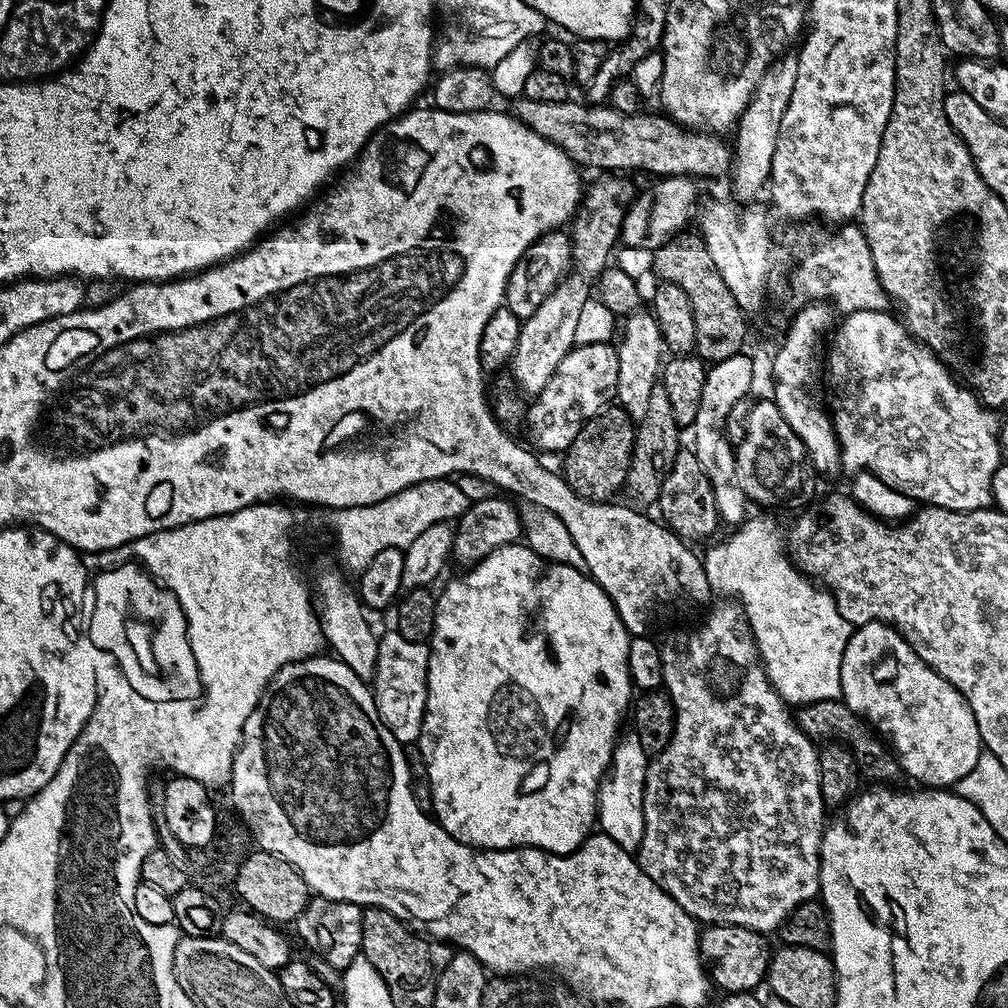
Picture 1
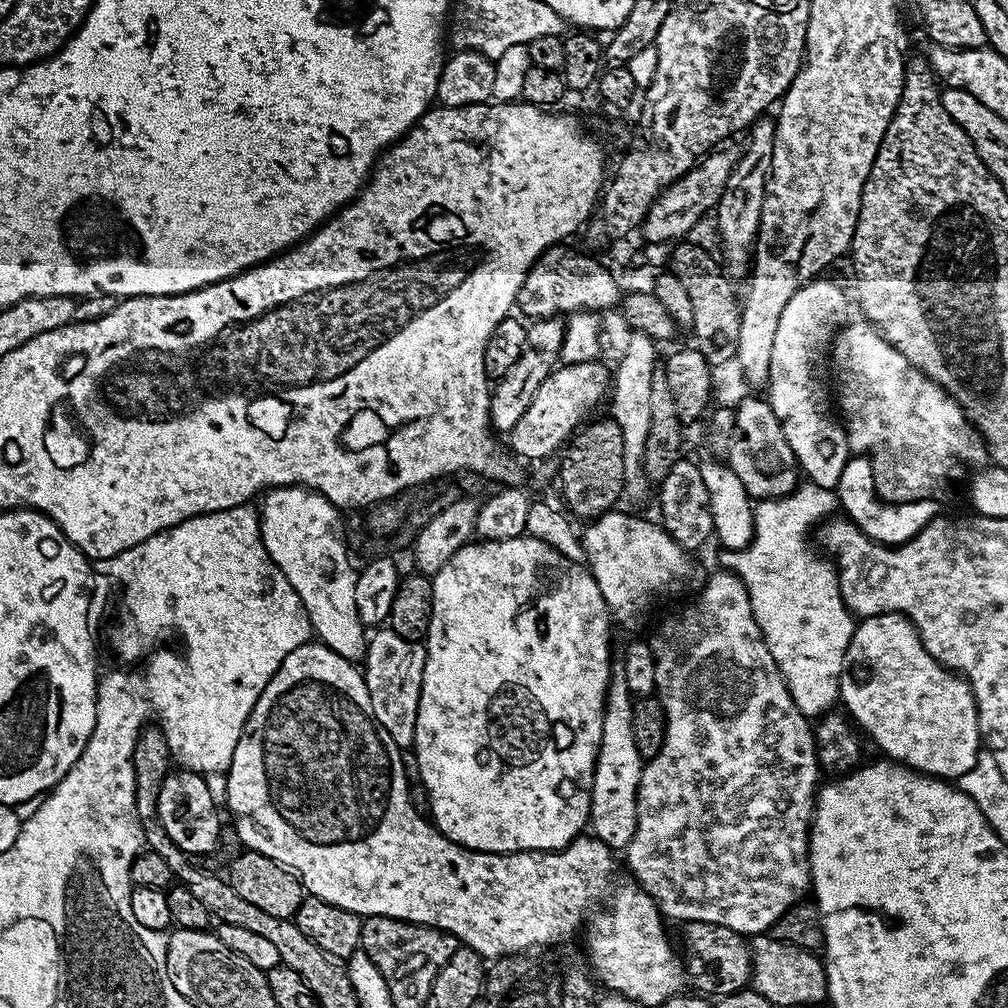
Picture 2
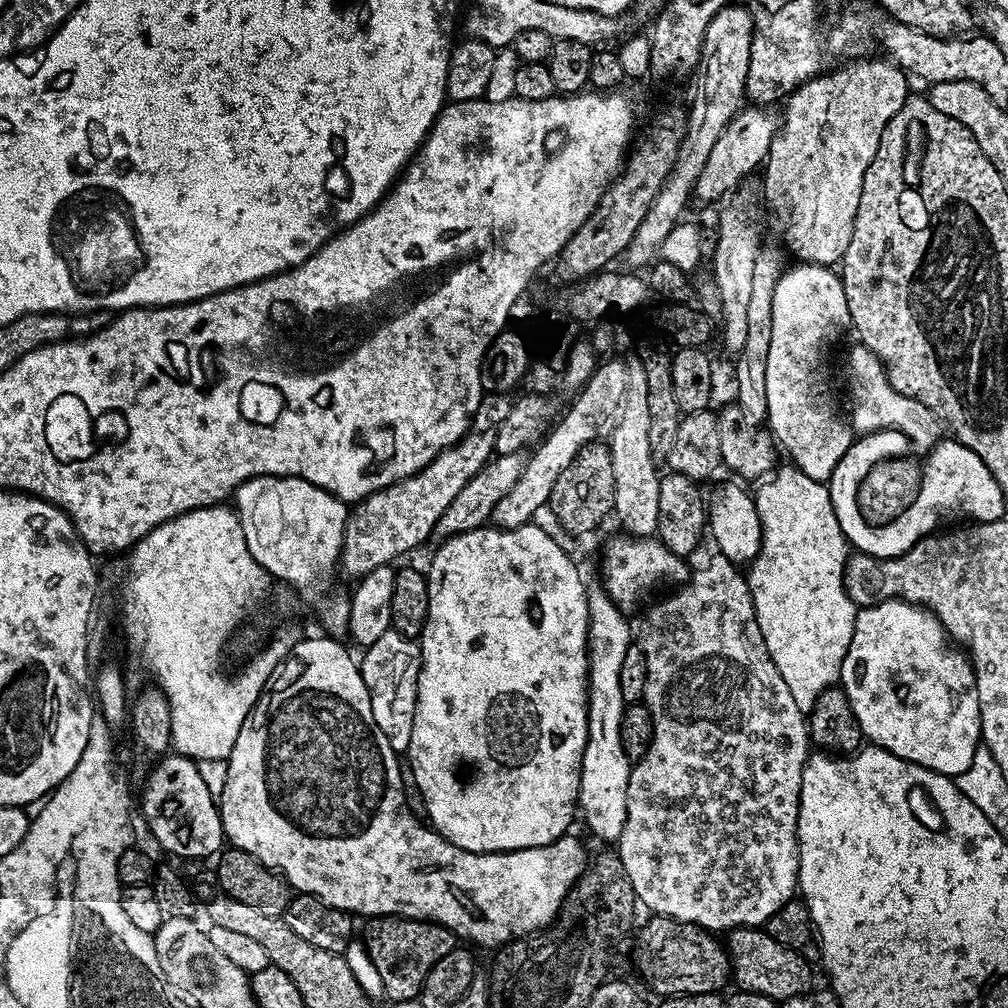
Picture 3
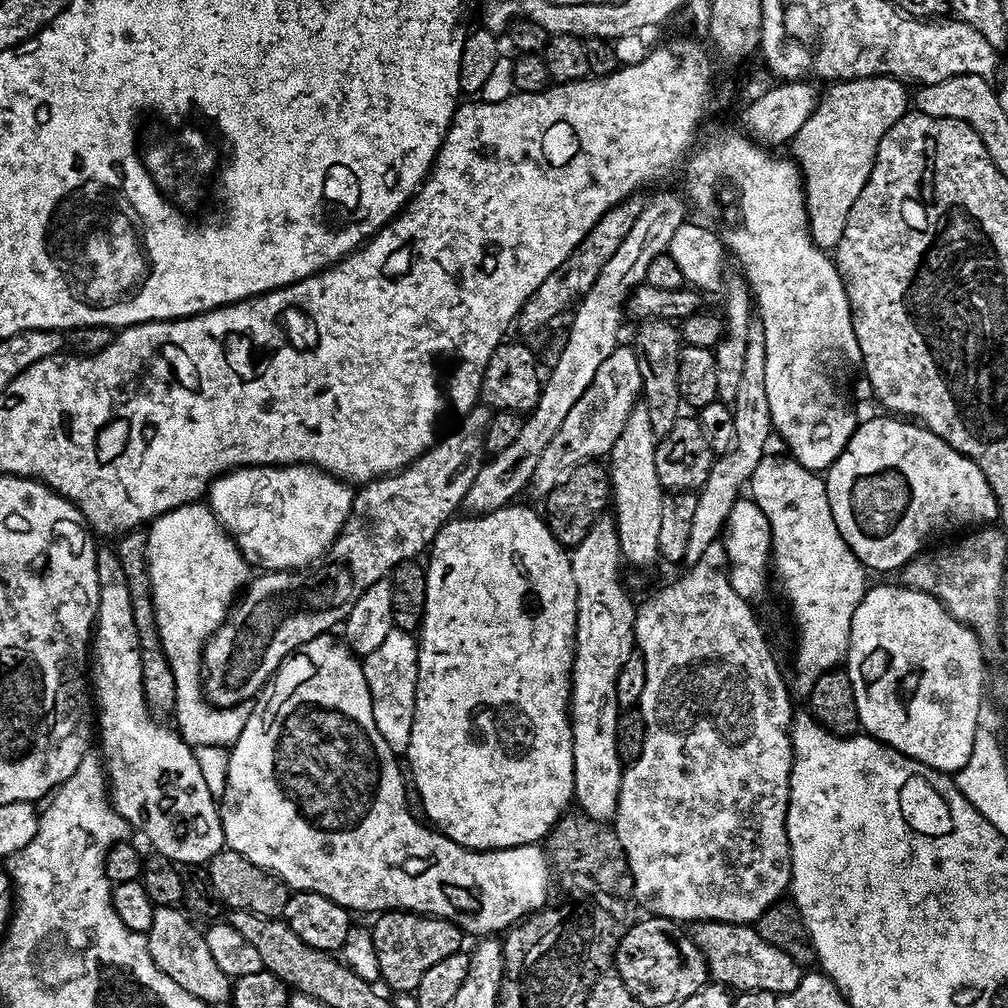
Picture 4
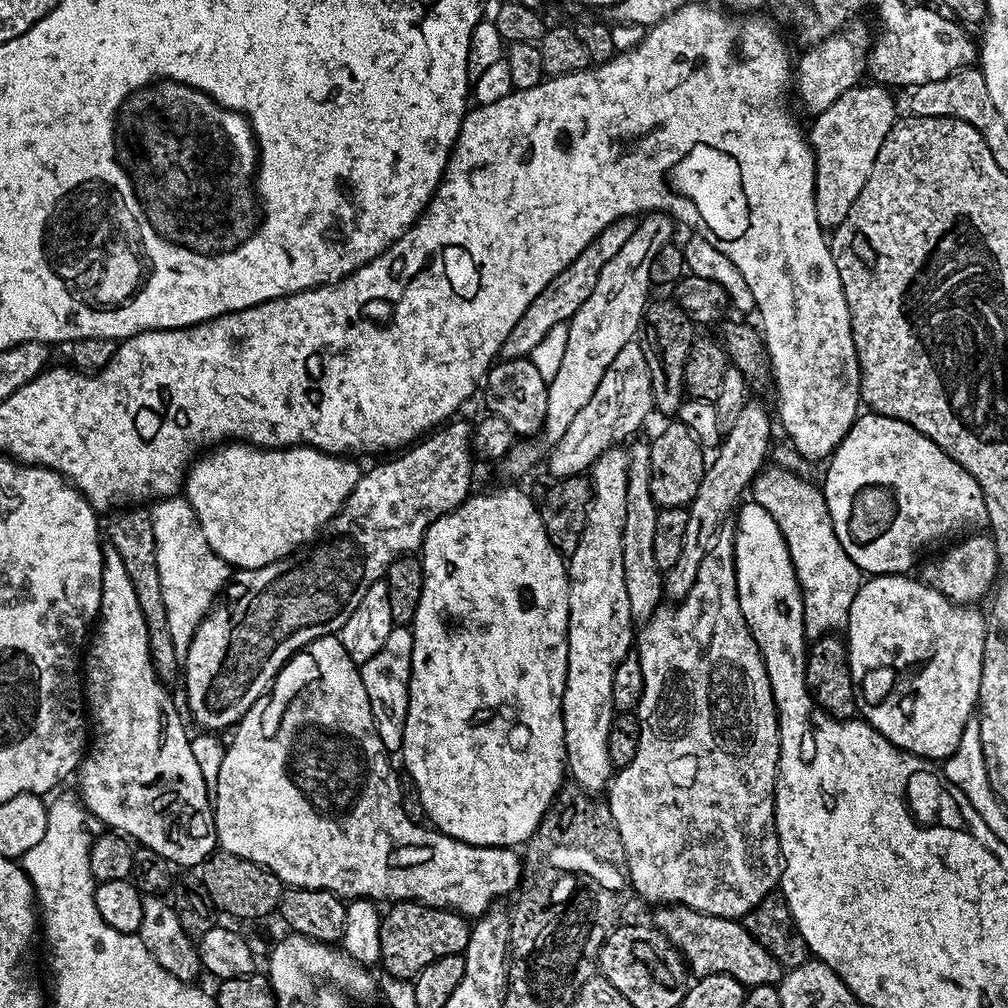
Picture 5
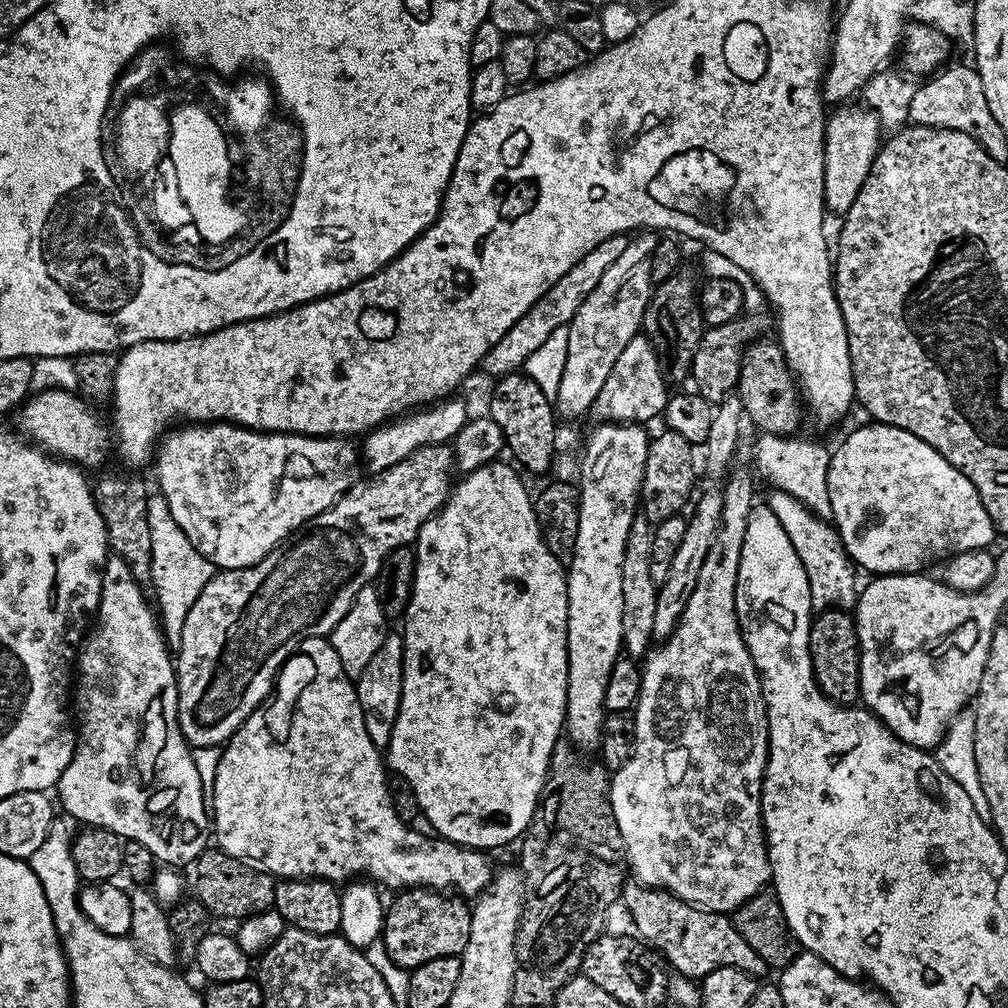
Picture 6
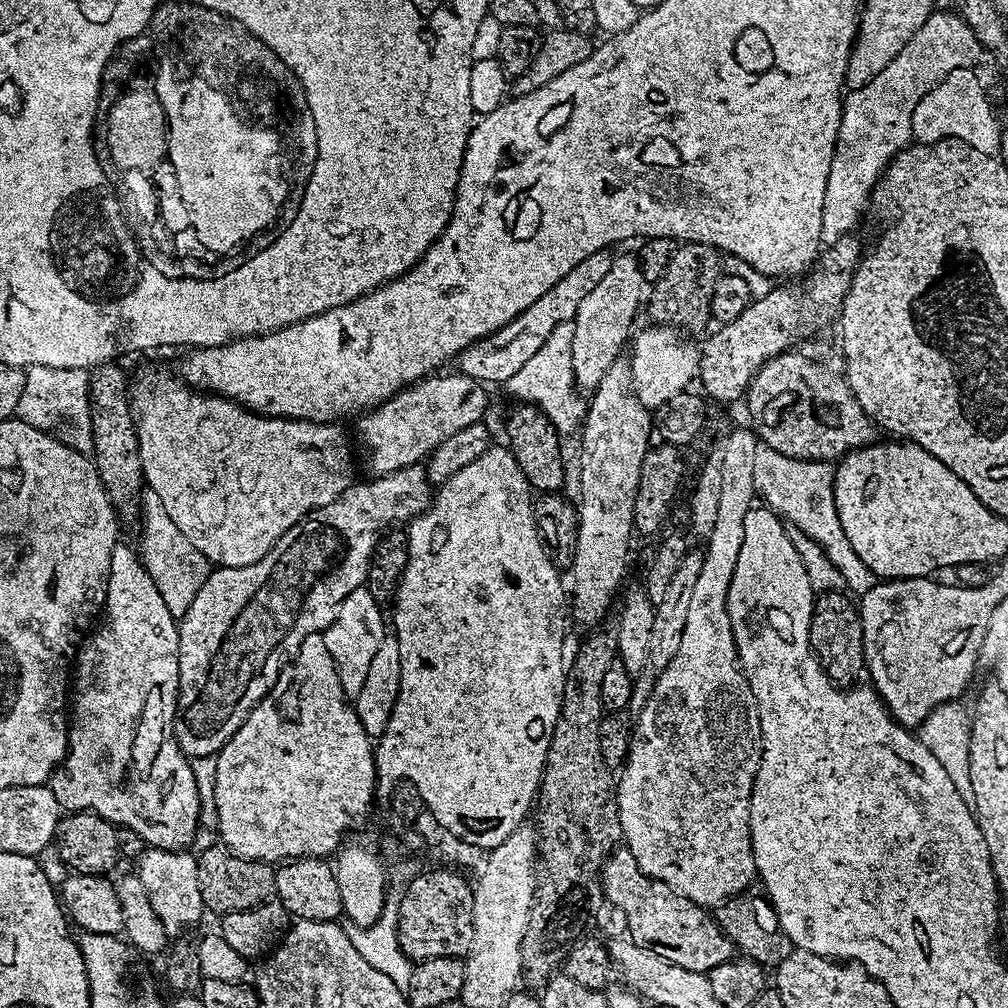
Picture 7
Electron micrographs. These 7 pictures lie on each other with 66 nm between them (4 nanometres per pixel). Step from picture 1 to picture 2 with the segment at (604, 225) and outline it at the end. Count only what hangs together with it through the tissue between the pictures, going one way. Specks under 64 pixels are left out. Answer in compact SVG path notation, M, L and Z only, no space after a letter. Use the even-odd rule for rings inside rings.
M560 318L533 319L527 325L526 344L518 362L502 379L495 381L491 389L492 405L488 411L490 423L497 433L511 433L512 427L526 414L530 402L534 402L534 394L538 394L538 386L557 367L562 342L564 341L565 321Z

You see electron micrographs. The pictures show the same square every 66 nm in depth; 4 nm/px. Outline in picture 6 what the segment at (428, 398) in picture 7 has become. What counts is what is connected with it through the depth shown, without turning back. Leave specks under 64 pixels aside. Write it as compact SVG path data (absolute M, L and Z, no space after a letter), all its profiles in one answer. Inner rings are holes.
M445 398L423 410L413 411L403 418L393 419L391 422L379 427L373 428L371 432L363 437L364 448L362 444L362 464L369 473L390 470L402 458L406 458L414 450L418 450L427 444L448 444L455 440L458 430L468 423L470 411L457 398Z

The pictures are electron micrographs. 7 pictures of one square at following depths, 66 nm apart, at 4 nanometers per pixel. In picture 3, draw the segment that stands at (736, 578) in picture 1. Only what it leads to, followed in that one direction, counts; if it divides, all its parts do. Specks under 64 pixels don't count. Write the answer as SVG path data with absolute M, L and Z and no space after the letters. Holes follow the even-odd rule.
M777 467L774 475L765 479L759 485L761 488L754 492L762 538L760 553L751 561L746 579L766 650L774 666L780 668L782 678L786 678L786 686L794 702L798 702L798 710L807 714L811 712L822 690L840 684L842 662L854 638L858 605L848 597L844 585L844 567L848 565L850 545L838 526L827 483L806 478L806 474L802 474L798 467L787 467Z

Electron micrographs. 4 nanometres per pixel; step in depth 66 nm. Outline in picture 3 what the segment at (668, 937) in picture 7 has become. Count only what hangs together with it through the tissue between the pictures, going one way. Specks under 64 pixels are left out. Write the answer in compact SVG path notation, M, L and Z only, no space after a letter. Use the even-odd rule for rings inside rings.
M759 927L734 928L727 933L726 947L730 957L730 972L739 987L746 992L757 992L777 1002L790 999L809 991L812 972L801 953L794 948L774 942L767 931Z

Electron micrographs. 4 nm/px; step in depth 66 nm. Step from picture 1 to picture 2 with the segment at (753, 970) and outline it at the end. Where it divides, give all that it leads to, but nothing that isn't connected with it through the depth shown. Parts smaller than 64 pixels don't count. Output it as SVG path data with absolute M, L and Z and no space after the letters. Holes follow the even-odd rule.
M687 921L684 928L682 959L687 979L697 993L708 998L729 996L745 991L752 979L752 949L741 933L710 922Z

